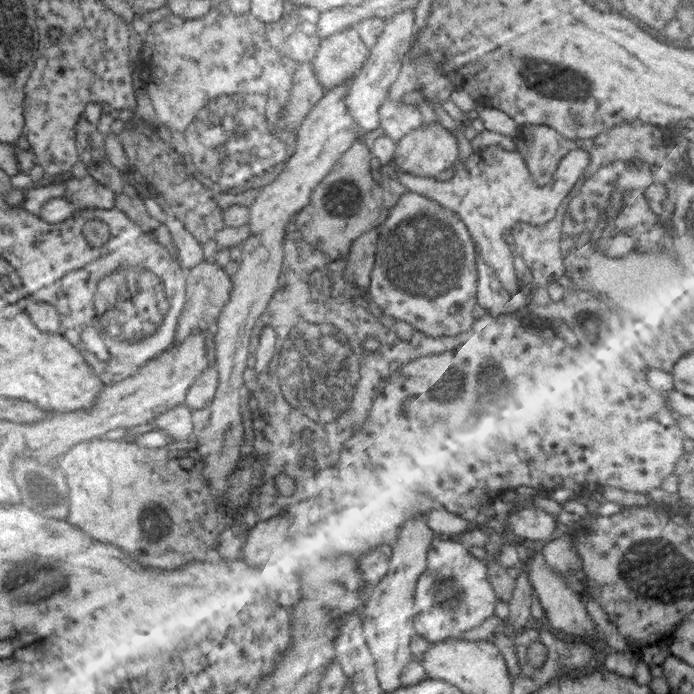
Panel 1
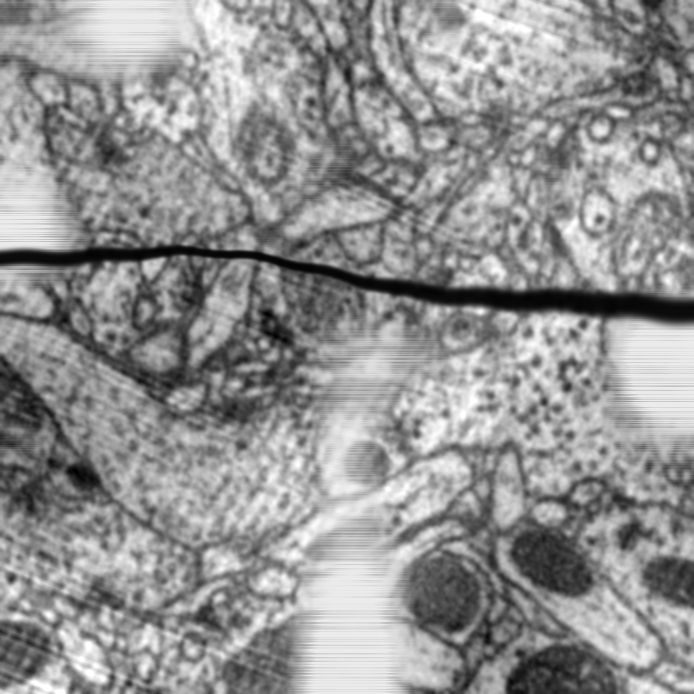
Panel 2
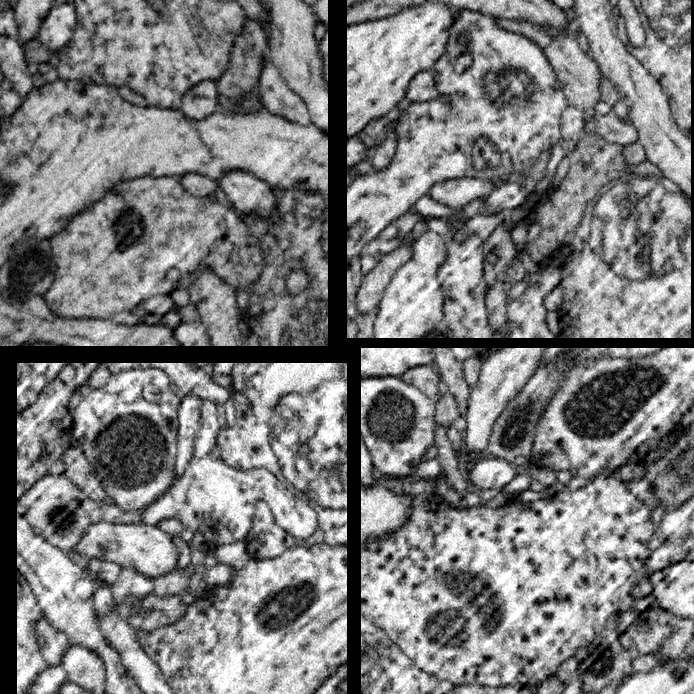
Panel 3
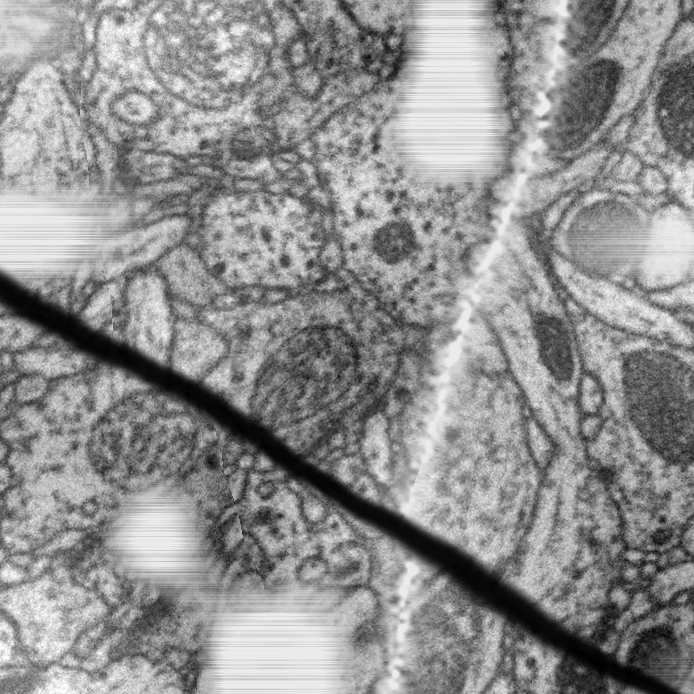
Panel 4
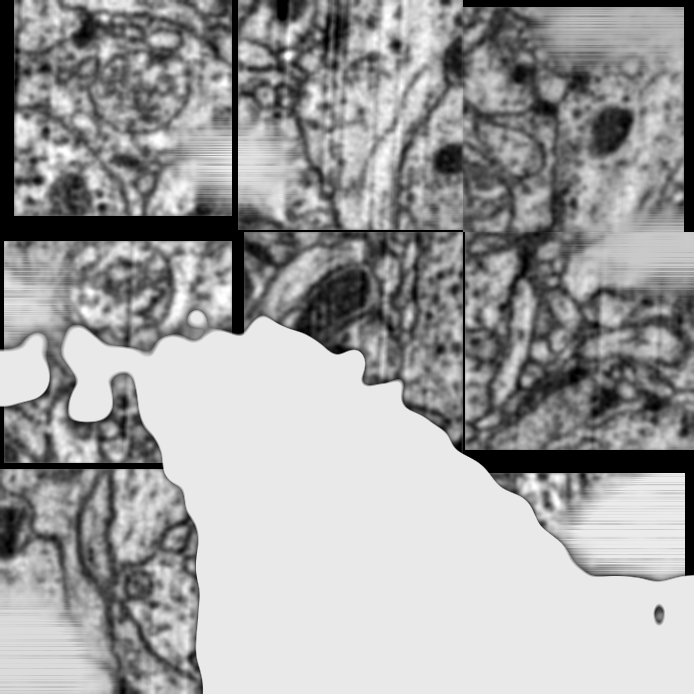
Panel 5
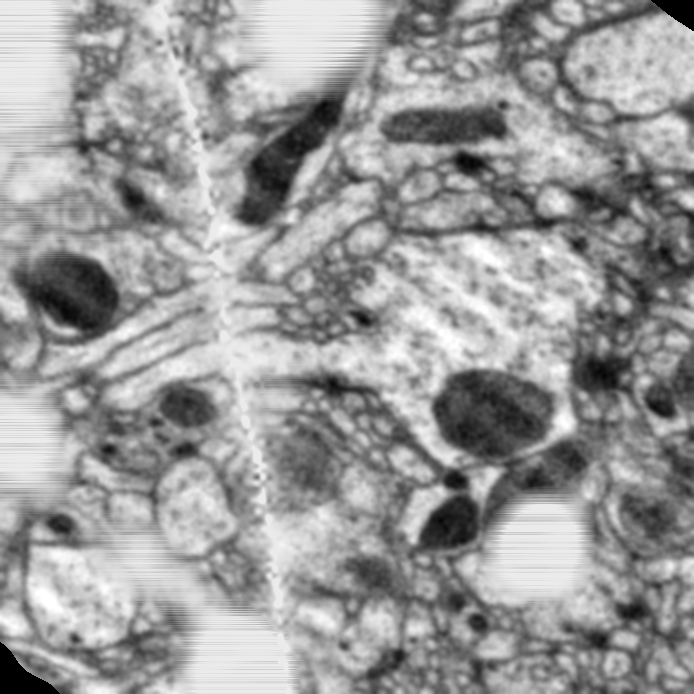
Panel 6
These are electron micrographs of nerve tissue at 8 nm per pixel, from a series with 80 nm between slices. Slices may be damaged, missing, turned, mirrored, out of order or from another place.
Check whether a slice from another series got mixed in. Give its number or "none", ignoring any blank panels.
6

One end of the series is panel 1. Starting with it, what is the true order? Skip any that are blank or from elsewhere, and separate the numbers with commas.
1, 3, 5, 4, 2

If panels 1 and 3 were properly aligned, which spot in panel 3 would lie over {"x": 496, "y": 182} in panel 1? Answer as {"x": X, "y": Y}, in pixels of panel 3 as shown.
{"x": 216, "y": 513}

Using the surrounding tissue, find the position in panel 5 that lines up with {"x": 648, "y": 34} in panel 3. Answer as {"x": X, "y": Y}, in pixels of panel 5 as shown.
{"x": 168, "y": 54}

